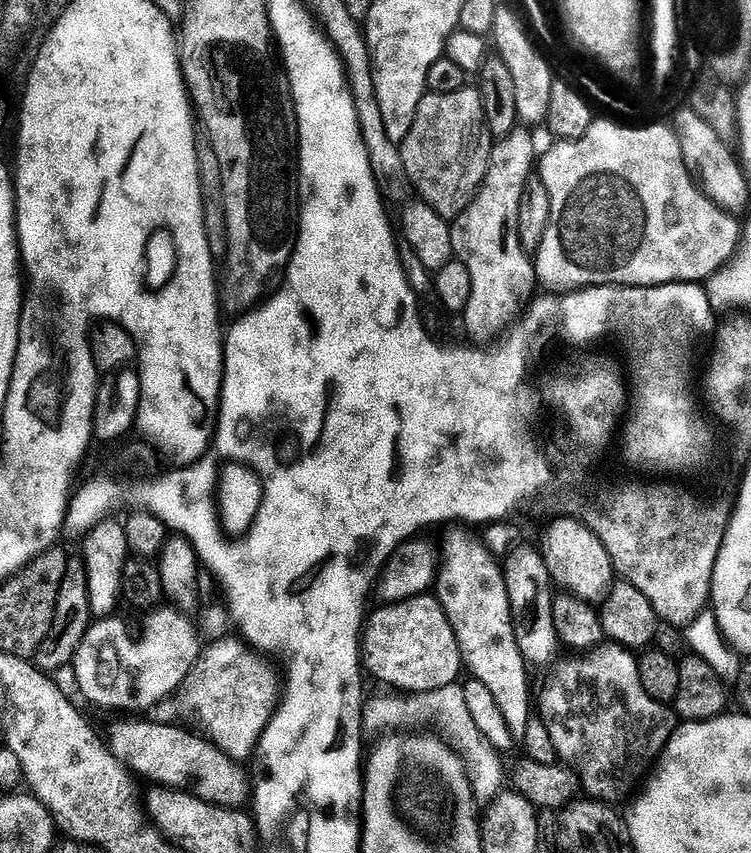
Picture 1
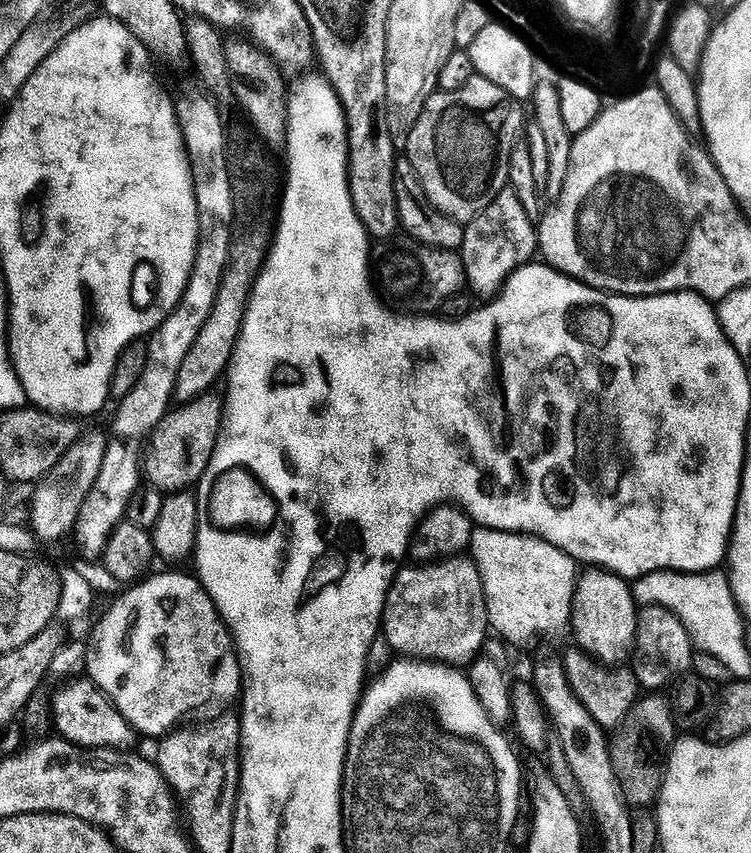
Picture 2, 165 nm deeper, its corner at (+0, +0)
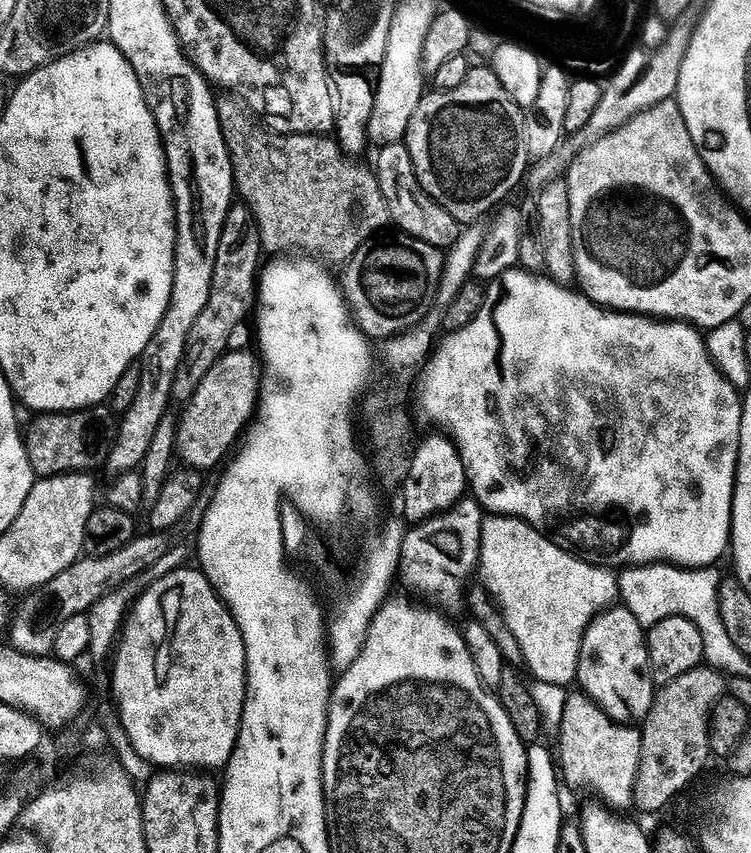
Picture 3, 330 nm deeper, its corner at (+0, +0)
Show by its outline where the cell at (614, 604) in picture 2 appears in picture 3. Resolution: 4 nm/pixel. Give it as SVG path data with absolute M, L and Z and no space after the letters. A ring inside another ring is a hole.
M613 606L592 621L580 651L580 671L584 674L608 672L605 676L594 677L586 692L612 720L624 716L624 712L644 712L640 700L644 700L644 704L648 704L648 700L656 702L658 680L648 656L646 628L625 606Z

